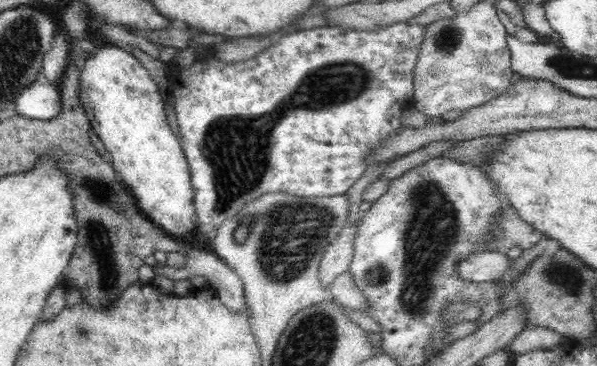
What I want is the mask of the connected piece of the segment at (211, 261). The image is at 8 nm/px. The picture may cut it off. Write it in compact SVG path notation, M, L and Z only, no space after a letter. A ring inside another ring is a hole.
M189 243L184 245L187 248L186 265L178 269L165 264L153 266L153 278L165 277L177 282L191 276L205 276L209 280L208 288L213 289L231 313L247 315L243 283L239 275L215 253L191 248Z

